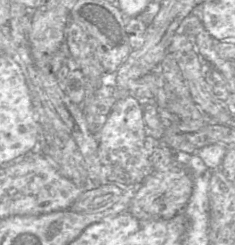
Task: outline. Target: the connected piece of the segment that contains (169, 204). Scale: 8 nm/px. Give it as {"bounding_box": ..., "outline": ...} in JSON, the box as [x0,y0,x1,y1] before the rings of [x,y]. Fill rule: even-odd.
{"bounding_box":[129,164,191,219],"outline":[[[174,164],[145,178],[131,200],[129,212],[139,219],[172,219],[183,212],[191,194],[190,174],[184,166]]]}

